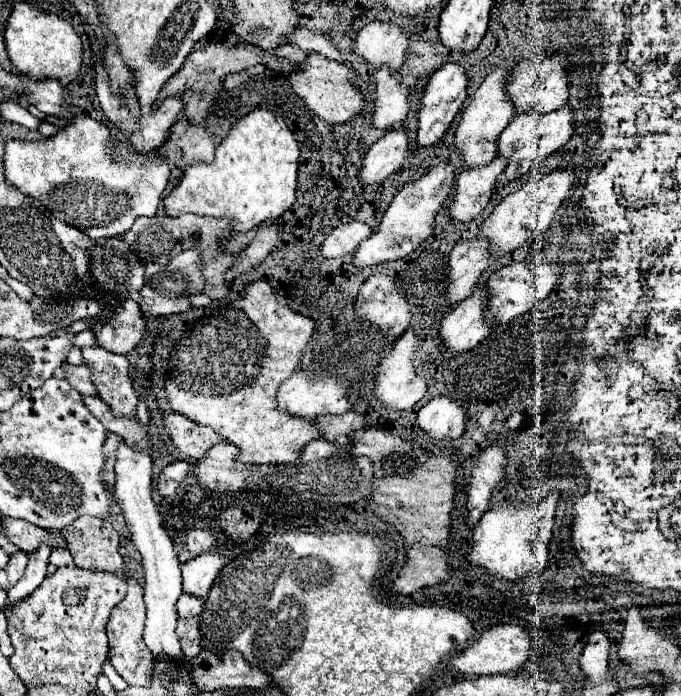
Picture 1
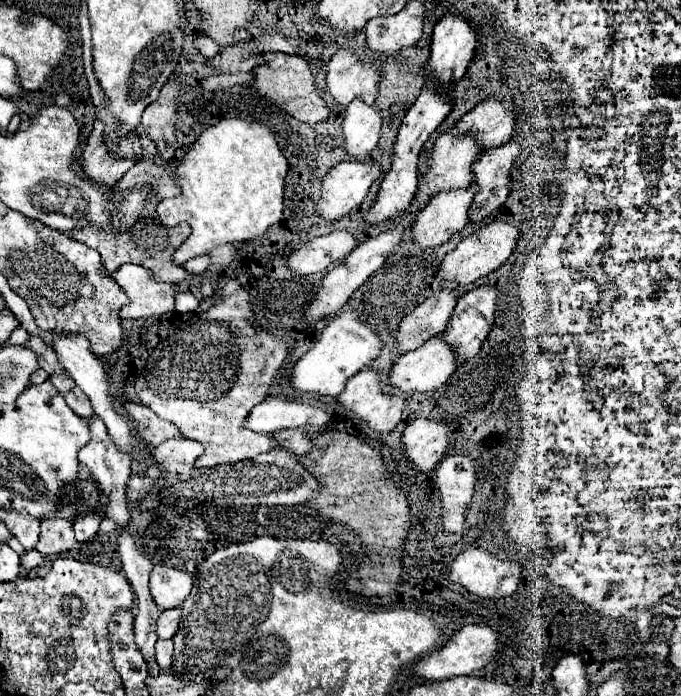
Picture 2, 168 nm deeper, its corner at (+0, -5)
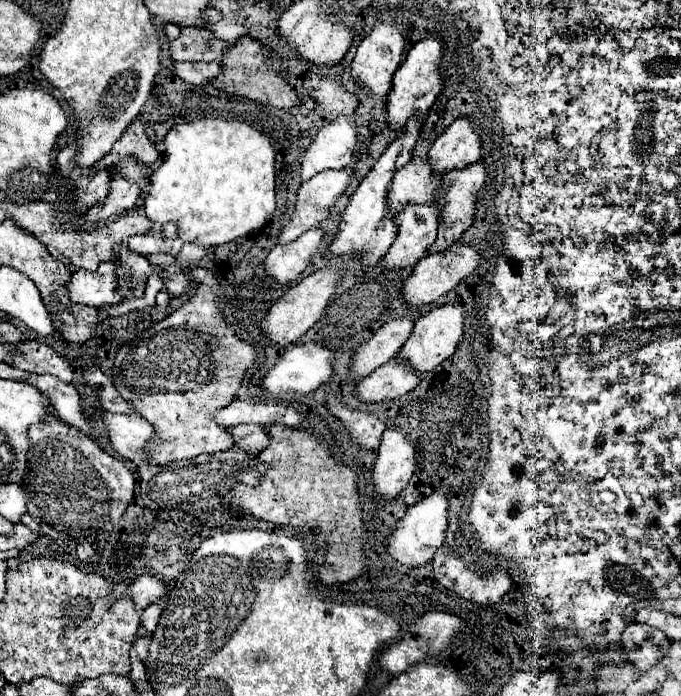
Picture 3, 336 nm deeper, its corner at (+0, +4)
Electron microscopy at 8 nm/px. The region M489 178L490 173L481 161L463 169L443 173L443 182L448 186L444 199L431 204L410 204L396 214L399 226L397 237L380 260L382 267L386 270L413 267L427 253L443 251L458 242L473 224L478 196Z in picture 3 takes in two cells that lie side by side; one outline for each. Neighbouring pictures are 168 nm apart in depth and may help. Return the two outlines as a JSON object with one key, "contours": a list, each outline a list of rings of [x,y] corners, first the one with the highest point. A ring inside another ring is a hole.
{"contours":[[[[483,162],[474,163],[463,169],[449,170],[443,173],[443,182],[448,186],[448,190],[444,195],[444,199],[440,199],[442,212],[440,215],[437,239],[432,246],[428,248],[428,253],[440,252],[452,246],[454,242],[458,242],[462,234],[464,234],[473,224],[476,214],[476,204],[480,191],[484,189],[489,181],[490,173]]],[[[410,204],[396,214],[397,237],[380,264],[386,270],[413,267],[437,239],[442,205]]]]}

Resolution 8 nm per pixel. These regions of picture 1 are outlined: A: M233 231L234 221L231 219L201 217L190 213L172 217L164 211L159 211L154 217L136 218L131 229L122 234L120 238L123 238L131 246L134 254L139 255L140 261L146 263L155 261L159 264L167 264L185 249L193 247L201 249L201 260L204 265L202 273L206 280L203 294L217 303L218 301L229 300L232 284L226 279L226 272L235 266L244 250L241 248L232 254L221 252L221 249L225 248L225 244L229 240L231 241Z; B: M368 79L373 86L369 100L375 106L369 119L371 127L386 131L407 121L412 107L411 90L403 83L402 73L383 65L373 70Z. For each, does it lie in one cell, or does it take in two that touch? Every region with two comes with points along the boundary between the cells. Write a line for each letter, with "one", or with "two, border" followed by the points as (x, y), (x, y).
A: one
B: one

